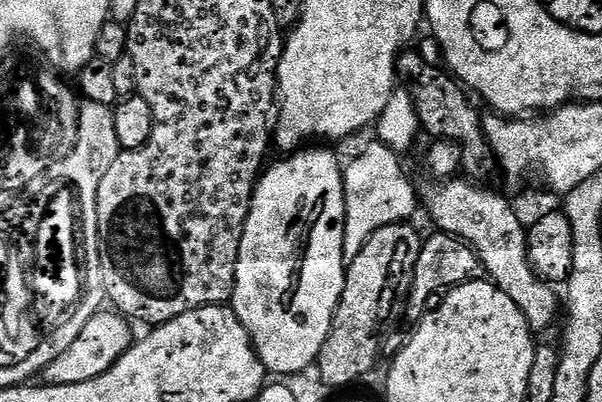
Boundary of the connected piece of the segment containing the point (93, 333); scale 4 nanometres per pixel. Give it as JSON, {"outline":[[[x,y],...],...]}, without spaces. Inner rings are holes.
{"outline":[[[102,309],[94,317],[83,320],[75,334],[67,340],[68,348],[44,366],[43,382],[47,385],[78,385],[106,374],[132,346],[134,334],[131,326],[133,324],[115,309]]]}

